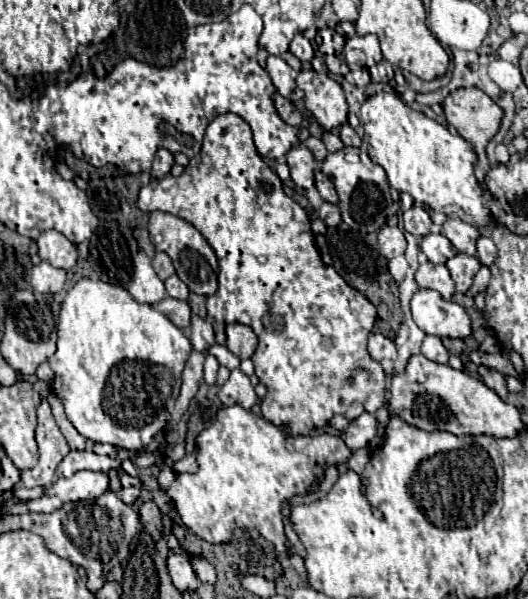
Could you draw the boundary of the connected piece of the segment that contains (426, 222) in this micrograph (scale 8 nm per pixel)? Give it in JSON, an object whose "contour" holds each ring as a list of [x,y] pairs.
{"contour":[[[414,205],[404,213],[404,229],[416,237],[424,237],[430,233],[432,219],[422,205]]]}

